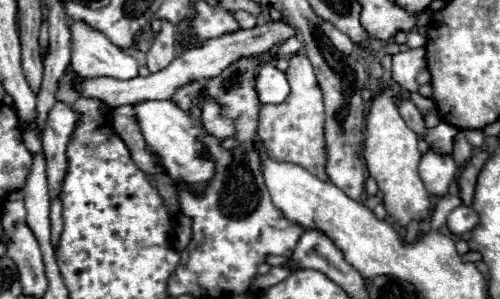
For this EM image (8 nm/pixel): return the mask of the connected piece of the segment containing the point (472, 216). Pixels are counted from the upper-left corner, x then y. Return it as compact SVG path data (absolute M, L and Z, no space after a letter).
M460 204L458 208L454 208L450 214L448 214L448 228L454 232L454 234L464 234L464 232L470 232L476 224L478 224L478 212L472 208L472 206L464 206Z

